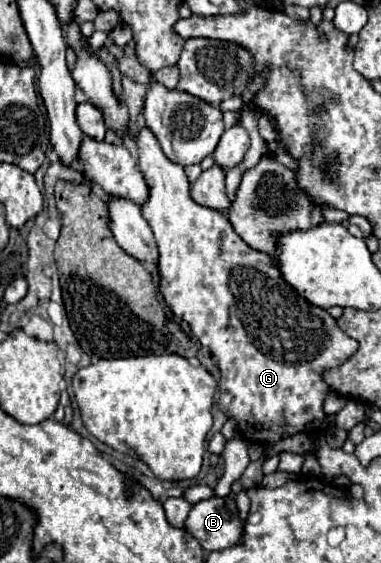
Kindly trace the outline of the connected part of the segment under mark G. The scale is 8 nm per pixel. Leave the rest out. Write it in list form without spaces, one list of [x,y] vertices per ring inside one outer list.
[[[145,127],[139,135],[137,135],[137,147],[139,147],[139,169],[145,177],[145,183],[149,187],[149,199],[141,205],[141,213],[143,213],[143,219],[149,223],[153,235],[155,235],[155,243],[157,243],[157,249],[159,249],[159,289],[161,289],[161,295],[165,297],[165,303],[169,305],[169,309],[173,311],[175,317],[183,319],[191,333],[199,339],[199,343],[203,347],[207,347],[211,351],[211,357],[219,361],[219,371],[221,371],[221,379],[219,379],[219,401],[217,401],[217,407],[227,415],[227,419],[231,421],[237,421],[237,427],[239,427],[239,433],[251,441],[251,443],[259,443],[259,445],[271,445],[271,443],[277,443],[281,439],[287,439],[291,435],[297,435],[297,433],[303,433],[307,425],[313,425],[317,421],[323,421],[325,419],[325,413],[323,413],[323,401],[325,397],[333,391],[325,381],[323,381],[323,373],[329,371],[329,369],[335,369],[339,367],[341,363],[345,363],[359,347],[359,343],[351,337],[347,337],[339,325],[337,325],[337,319],[333,319],[325,309],[317,307],[317,305],[311,305],[307,303],[307,299],[303,299],[301,295],[297,295],[297,291],[293,291],[293,287],[289,287],[289,283],[285,283],[285,279],[281,279],[281,271],[277,267],[277,257],[273,255],[267,255],[267,253],[261,253],[261,251],[255,251],[251,249],[243,239],[237,239],[237,233],[233,231],[229,219],[225,217],[223,211],[213,211],[209,207],[201,207],[199,203],[195,203],[191,199],[191,193],[189,193],[189,181],[187,181],[187,175],[183,171],[181,165],[177,163],[171,163],[169,159],[165,159],[165,153],[161,151],[155,135]]]

